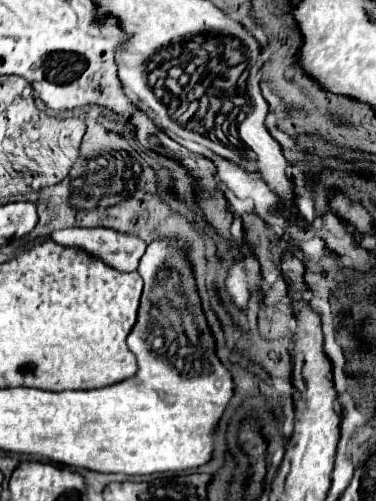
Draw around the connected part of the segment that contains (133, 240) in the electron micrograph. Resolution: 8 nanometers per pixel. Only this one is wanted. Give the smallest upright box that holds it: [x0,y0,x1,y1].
[52,229,146,271]

